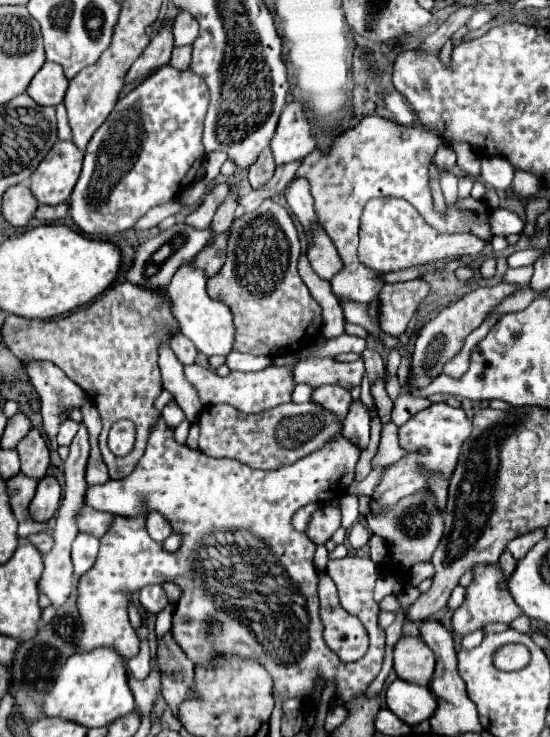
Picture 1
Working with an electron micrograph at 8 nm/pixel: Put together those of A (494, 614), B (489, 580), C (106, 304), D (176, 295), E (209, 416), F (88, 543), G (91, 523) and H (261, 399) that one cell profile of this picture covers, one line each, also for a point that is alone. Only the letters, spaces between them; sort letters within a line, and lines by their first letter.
A B
C
D
E
F
G
H

